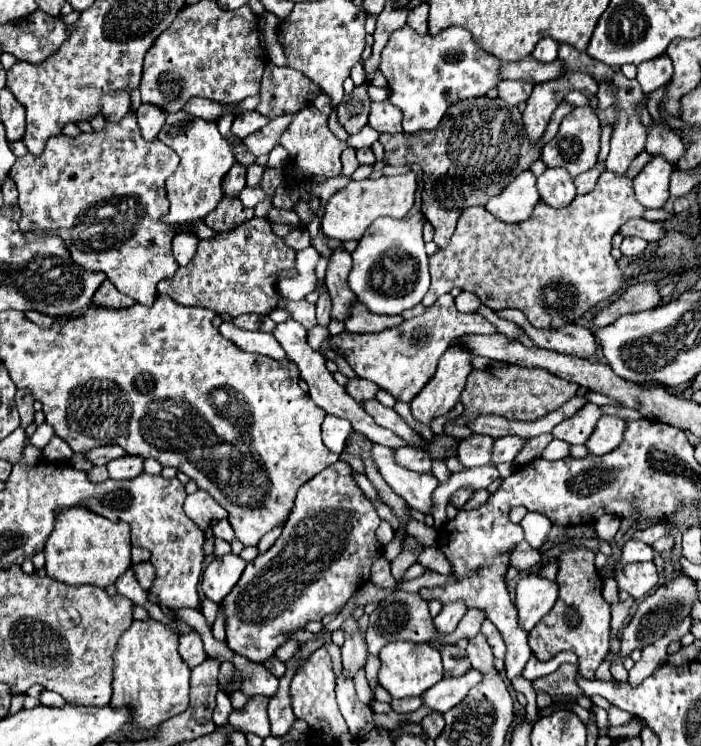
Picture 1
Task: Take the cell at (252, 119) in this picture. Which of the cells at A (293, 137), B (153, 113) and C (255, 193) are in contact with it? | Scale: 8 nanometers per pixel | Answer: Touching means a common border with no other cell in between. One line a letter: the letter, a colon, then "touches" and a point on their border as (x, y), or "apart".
A: apart
B: apart
C: apart

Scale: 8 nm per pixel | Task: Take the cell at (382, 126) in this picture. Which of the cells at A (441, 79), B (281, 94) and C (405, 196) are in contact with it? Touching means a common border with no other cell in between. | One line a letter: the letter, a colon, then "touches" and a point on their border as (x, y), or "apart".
A: touches (400, 110)
B: apart
C: apart

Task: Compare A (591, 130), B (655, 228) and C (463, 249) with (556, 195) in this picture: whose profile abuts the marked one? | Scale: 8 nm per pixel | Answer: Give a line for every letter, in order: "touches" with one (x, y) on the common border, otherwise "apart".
A: touches (563, 169)
B: apart
C: touches (557, 208)

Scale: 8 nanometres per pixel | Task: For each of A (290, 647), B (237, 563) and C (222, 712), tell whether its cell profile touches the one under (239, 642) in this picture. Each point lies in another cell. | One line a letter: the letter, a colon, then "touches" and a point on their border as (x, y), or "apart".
A: touches (279, 647)
B: touches (235, 584)
C: apart

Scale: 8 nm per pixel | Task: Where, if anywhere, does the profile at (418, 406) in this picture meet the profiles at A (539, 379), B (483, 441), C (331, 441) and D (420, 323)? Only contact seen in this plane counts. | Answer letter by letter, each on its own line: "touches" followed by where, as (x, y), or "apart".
A: touches (465, 384)
B: apart
C: apart
D: touches (432, 375)

